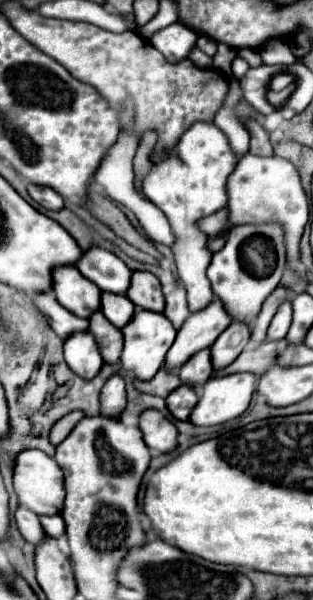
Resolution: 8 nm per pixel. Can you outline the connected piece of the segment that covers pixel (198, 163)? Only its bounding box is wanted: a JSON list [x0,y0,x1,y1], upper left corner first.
[143,123,237,313]

